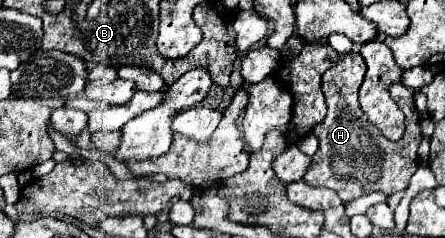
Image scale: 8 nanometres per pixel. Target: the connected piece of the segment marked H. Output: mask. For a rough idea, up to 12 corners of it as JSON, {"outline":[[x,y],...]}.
{"outline":[[339,55],[321,89],[327,115],[305,183],[345,203],[403,191],[419,167],[415,91],[389,88],[405,143],[359,107],[365,61]]}

